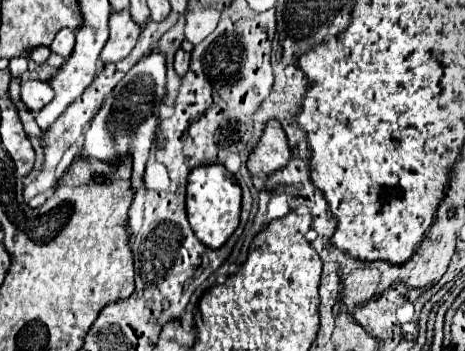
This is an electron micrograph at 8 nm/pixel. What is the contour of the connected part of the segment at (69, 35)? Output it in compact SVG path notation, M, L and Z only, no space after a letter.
M62 29L62 31L56 35L56 39L52 41L50 49L52 49L54 53L58 53L62 59L68 59L68 53L72 53L72 45L74 45L74 43L76 43L74 31L72 31L72 29Z

